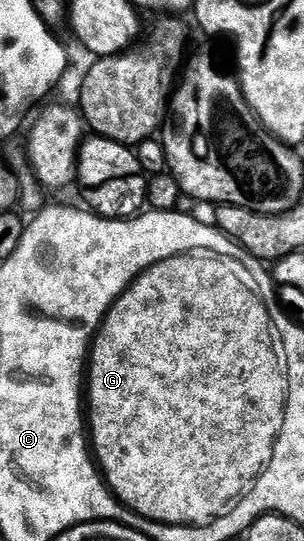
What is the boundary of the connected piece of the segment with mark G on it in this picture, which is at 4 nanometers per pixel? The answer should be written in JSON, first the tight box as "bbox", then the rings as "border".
{"bbox":[86,255,284,523],"border":[[[175,255],[172,263],[164,263],[164,267],[156,267],[156,271],[146,269],[104,314],[86,364],[86,423],[90,428],[90,447],[108,490],[134,514],[172,519],[172,523],[200,523],[200,519],[212,519],[216,511],[228,507],[228,499],[240,495],[240,487],[260,471],[260,463],[268,460],[272,435],[276,435],[276,427],[280,427],[284,379],[280,379],[280,367],[276,367],[276,347],[272,347],[272,331],[268,331],[268,315],[264,315],[267,307],[260,307],[261,301],[263,299],[256,299],[256,295],[248,291],[248,279],[244,279],[238,261],[224,263],[224,259],[205,259],[203,255],[199,259]]]}

